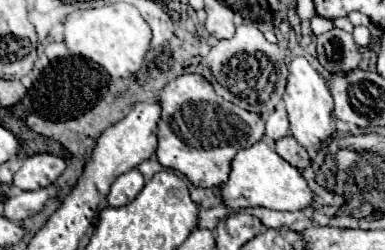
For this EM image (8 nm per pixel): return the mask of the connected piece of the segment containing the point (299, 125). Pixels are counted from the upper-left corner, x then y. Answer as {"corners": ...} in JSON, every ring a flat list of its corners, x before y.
{"corners":[[292,58,288,62,288,82,284,92,284,104,288,110,290,120,290,132,302,146,320,146,322,140,326,140,336,128,332,118,332,96,326,86,326,80,308,64,306,58]]}

